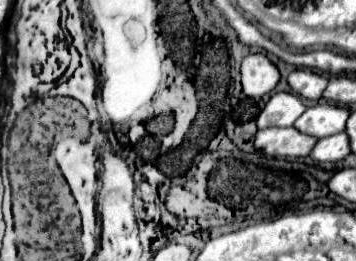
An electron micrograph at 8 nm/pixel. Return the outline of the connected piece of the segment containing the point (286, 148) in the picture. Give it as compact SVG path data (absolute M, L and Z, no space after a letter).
M266 128L258 130L254 146L268 156L294 160L308 156L316 146L316 138L304 136L302 132L296 132L296 128Z

